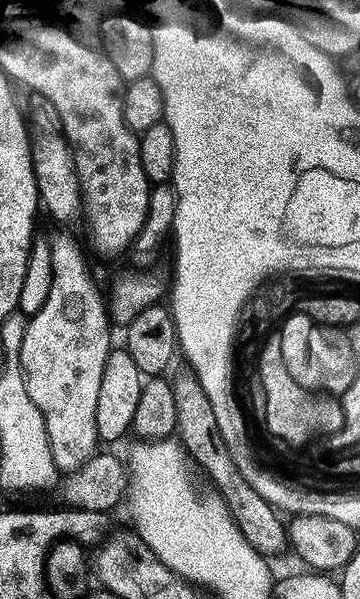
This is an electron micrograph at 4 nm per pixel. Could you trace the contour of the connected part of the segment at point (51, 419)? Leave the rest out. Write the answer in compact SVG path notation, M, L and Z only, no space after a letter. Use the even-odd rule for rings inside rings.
M58 235L49 240L52 289L40 313L29 316L22 328L18 362L22 366L24 389L28 389L32 405L36 405L44 417L52 461L62 473L88 462L99 450L96 401L100 394L100 377L104 377L104 361L112 350L112 323L104 295L98 292L90 276L90 267L82 256L83 244L79 243L70 235Z

